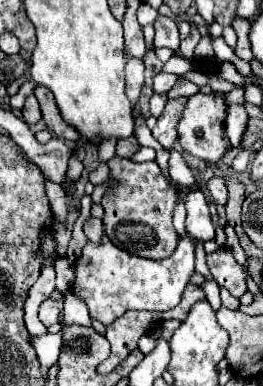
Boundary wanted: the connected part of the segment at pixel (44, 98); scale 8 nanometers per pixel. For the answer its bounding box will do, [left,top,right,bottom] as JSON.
[34,85,80,141]

